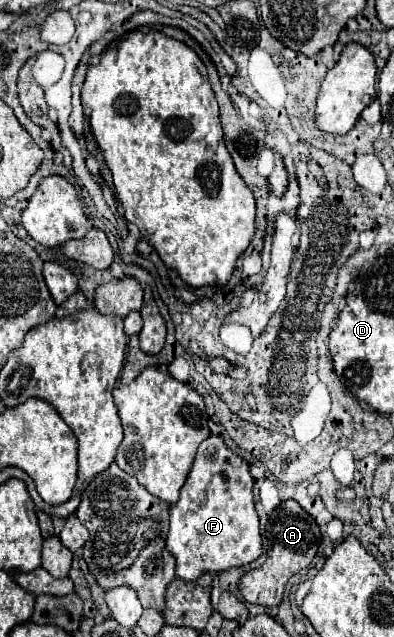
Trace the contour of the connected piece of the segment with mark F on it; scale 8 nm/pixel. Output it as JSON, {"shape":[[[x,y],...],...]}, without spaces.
{"shape":[[[208,436],[200,444],[194,466],[186,478],[186,484],[180,490],[180,500],[170,508],[170,530],[166,538],[166,550],[172,552],[176,558],[178,578],[192,582],[204,572],[218,574],[234,566],[244,566],[262,554],[262,536],[258,514],[254,510],[252,486],[254,478],[248,472],[248,464],[238,454],[234,454],[220,436]]]}

